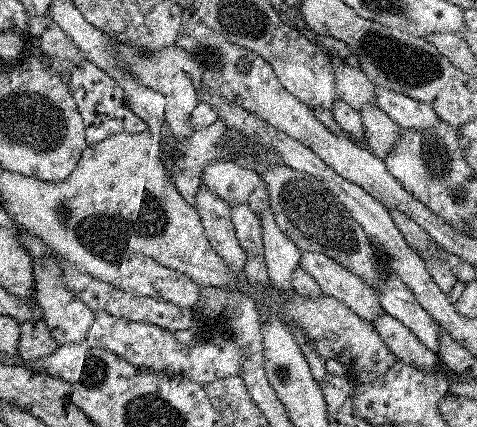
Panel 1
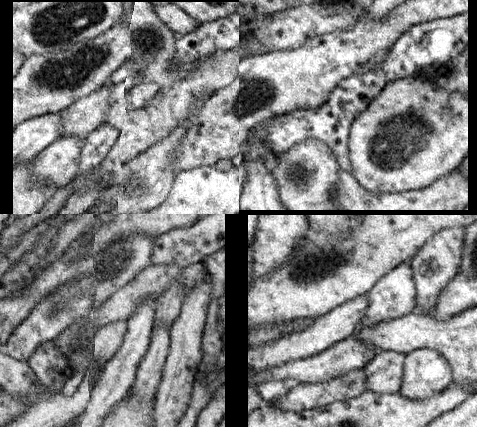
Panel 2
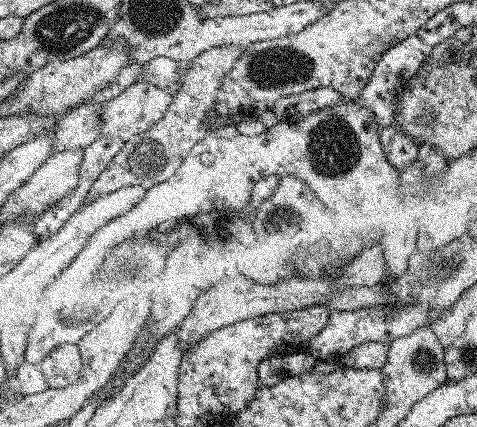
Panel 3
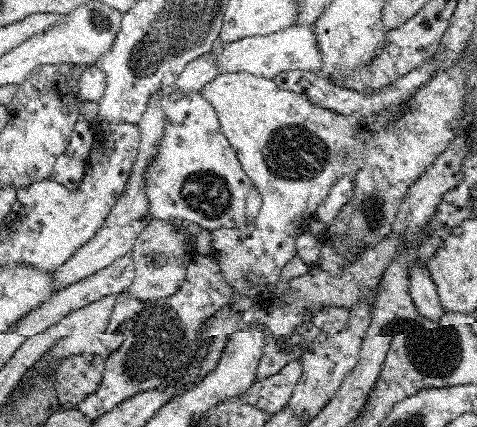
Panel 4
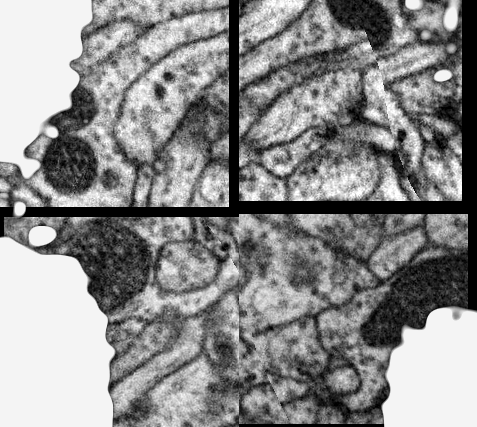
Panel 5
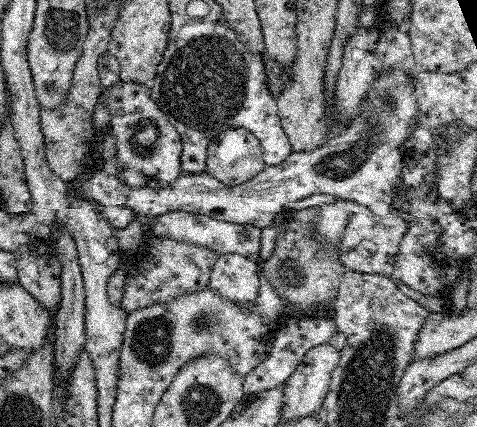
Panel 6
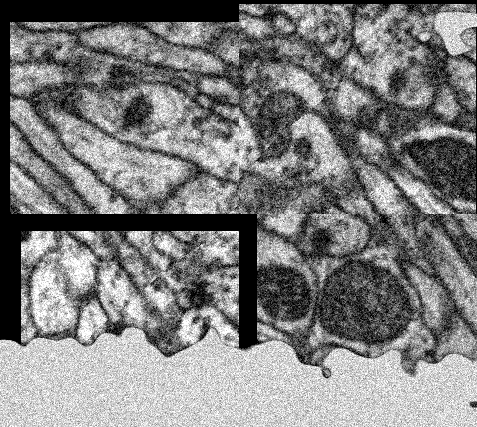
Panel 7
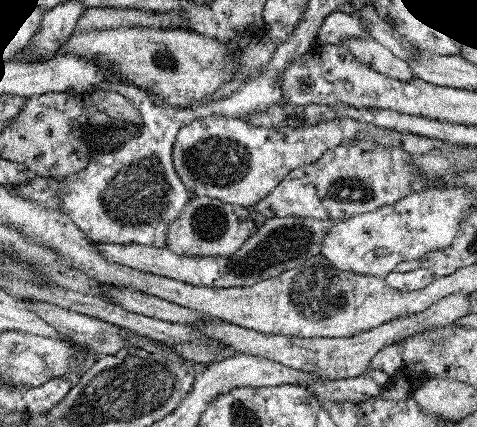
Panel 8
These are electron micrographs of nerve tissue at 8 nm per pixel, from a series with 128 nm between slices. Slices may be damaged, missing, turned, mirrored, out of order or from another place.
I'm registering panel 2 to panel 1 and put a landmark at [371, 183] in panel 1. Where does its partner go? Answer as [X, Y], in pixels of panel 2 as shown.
[85, 193]

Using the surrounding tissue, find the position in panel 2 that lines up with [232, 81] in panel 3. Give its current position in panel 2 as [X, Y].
[223, 111]

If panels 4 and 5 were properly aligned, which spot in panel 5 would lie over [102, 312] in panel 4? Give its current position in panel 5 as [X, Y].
[129, 321]

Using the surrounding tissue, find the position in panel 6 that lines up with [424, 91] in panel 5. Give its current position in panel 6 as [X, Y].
[100, 237]

